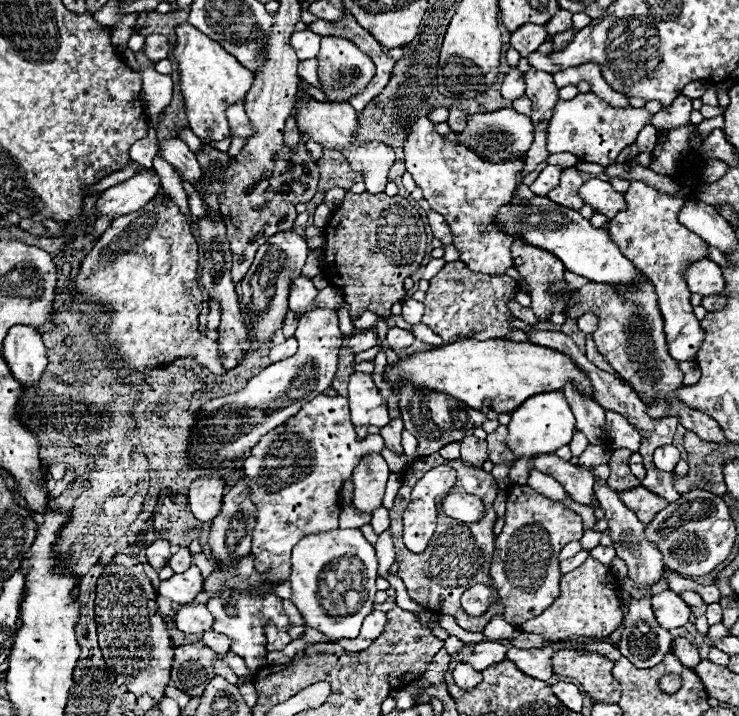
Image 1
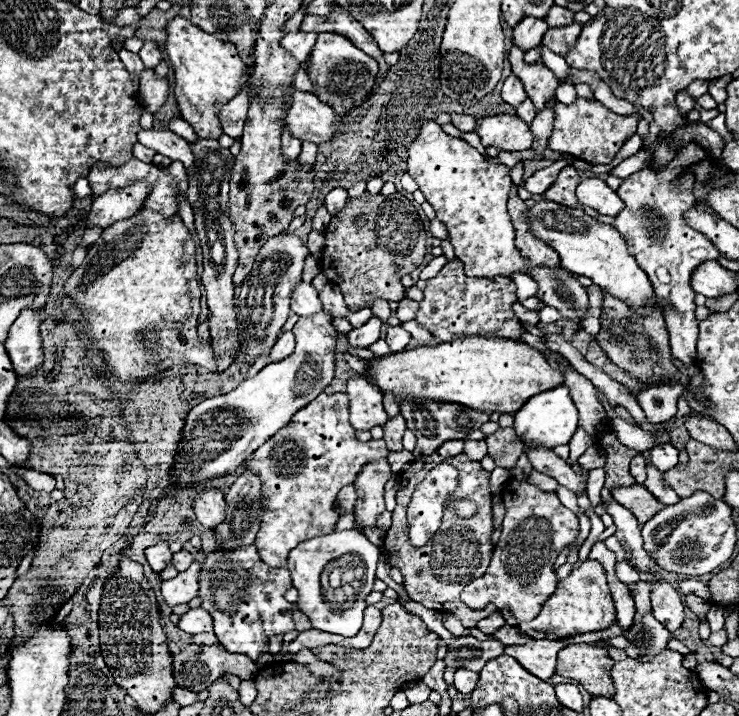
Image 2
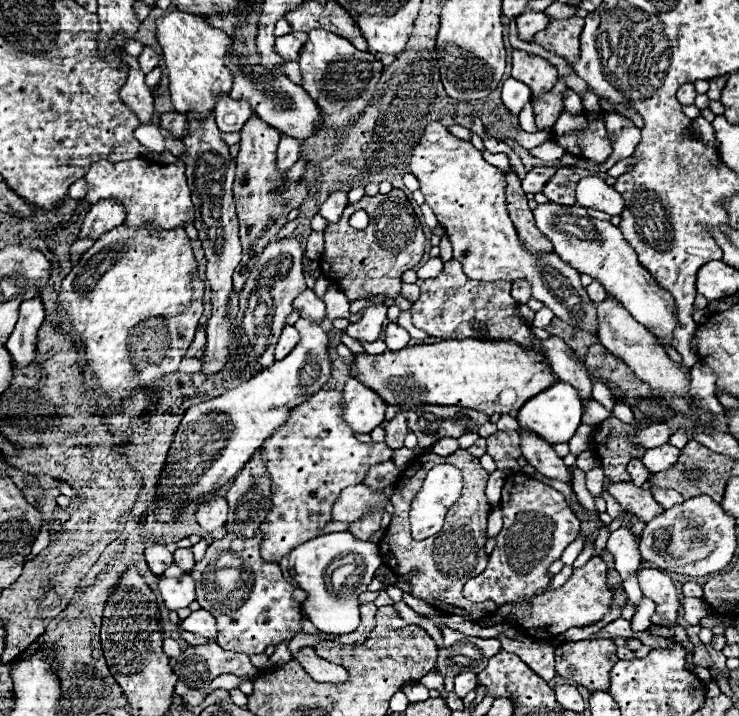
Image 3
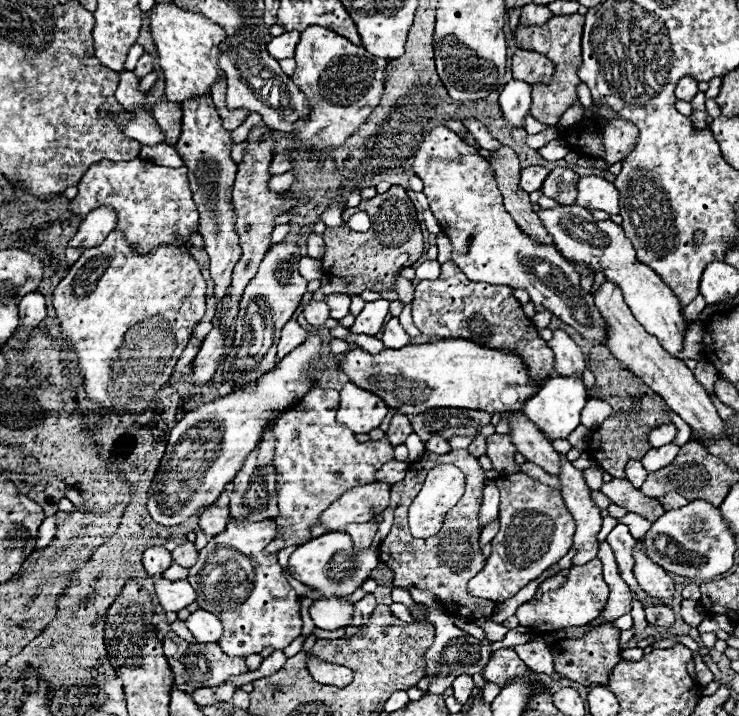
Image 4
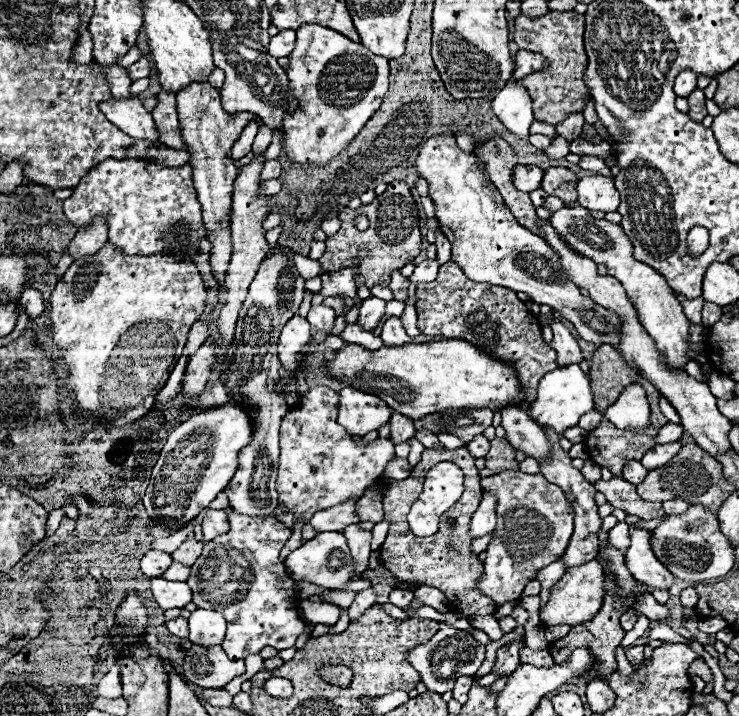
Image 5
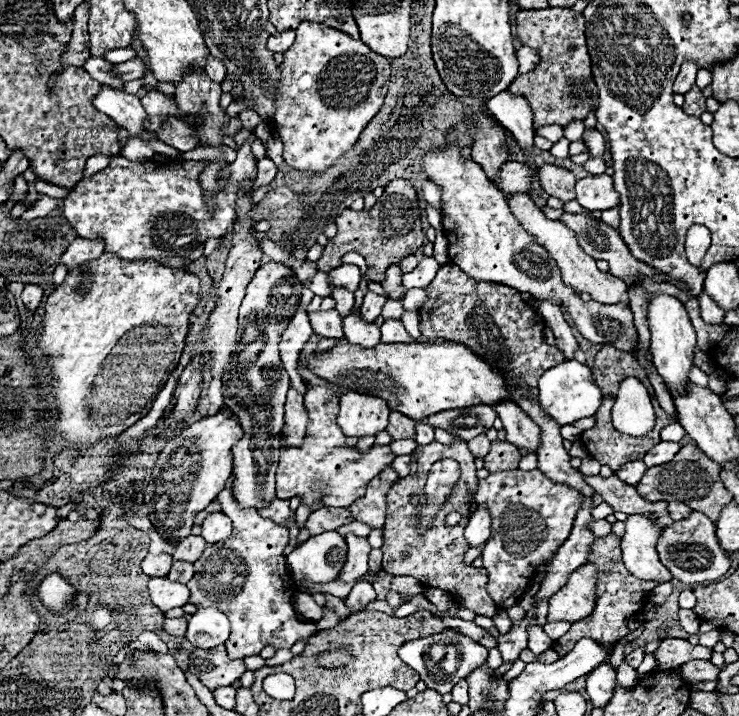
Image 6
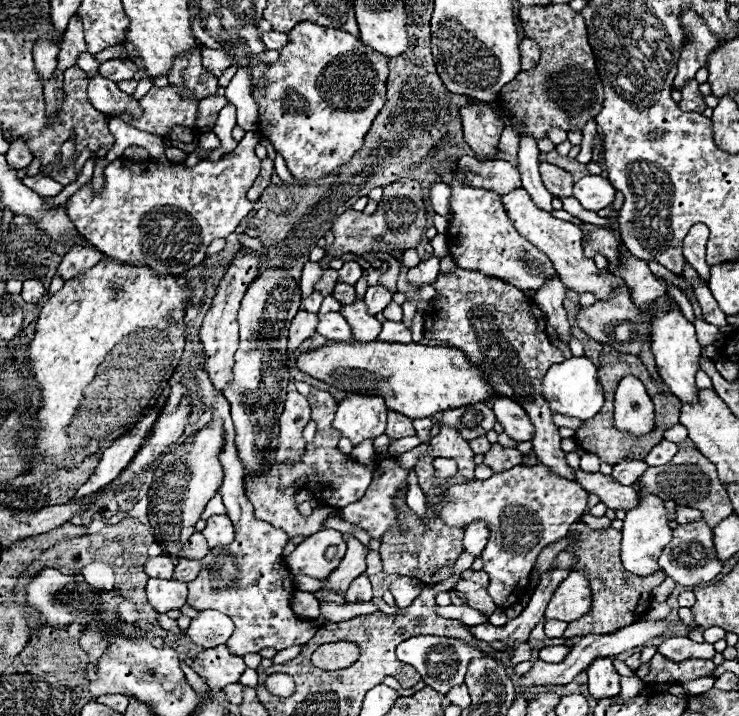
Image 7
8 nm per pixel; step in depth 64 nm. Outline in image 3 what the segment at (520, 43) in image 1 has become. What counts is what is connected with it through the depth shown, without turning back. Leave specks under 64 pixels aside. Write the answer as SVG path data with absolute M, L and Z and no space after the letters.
M524 10L518 16L518 38L524 42L530 42L530 38L542 30L542 26L548 26L548 16L546 12L534 12L534 10Z

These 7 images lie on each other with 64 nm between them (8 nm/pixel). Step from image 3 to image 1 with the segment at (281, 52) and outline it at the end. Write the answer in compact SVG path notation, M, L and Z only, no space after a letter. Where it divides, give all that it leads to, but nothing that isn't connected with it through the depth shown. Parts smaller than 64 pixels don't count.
M302 30L302 32L294 32L290 36L290 46L296 50L300 60L310 60L316 56L318 46L320 46L320 36L310 32L310 30Z

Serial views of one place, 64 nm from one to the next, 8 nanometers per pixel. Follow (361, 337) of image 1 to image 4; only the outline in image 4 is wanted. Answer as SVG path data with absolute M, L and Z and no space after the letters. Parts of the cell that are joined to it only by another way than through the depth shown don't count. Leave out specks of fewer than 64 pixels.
M374 300L374 302L366 302L366 306L362 308L362 312L356 316L356 322L352 324L350 332L356 334L368 334L368 336L376 336L384 324L384 318L388 314L388 300Z

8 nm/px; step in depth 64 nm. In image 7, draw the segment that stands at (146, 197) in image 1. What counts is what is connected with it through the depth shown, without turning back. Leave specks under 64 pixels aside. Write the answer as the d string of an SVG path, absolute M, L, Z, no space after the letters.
M72 246L68 254L62 258L58 266L60 278L66 282L70 278L76 278L78 274L84 274L92 266L96 266L102 260L102 252L96 248L84 248L84 246Z

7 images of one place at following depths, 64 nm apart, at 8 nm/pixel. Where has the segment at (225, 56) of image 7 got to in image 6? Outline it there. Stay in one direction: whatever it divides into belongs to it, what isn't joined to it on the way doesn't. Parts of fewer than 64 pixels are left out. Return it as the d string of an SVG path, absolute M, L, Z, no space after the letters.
M208 54L204 70L206 70L206 74L210 74L210 78L214 78L214 82L218 82L218 84L220 84L220 82L224 80L224 76L226 76L226 66L224 66L224 62L218 60L218 58L214 58L212 54Z

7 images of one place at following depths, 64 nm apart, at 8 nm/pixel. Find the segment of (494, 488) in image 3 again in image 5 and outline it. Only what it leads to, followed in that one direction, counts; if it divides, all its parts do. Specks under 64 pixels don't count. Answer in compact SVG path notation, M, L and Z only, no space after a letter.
M486 494L478 506L478 510L472 514L470 520L470 538L482 538L490 534L496 528L496 502L492 494Z

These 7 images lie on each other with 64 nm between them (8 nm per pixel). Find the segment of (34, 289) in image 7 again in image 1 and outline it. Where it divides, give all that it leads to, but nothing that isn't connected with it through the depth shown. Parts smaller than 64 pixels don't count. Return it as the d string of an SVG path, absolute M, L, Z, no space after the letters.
M16 324L8 330L2 346L2 356L6 358L14 378L28 386L38 382L48 362L40 332L26 324Z

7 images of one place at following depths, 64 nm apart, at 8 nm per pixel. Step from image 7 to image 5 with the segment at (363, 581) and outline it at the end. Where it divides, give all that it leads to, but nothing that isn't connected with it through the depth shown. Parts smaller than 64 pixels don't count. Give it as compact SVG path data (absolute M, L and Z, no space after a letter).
M366 588L366 590L356 592L354 602L352 602L352 606L348 608L348 612L350 612L352 618L358 618L362 612L366 612L368 608L372 608L374 604L376 604L376 592L374 592L372 588Z

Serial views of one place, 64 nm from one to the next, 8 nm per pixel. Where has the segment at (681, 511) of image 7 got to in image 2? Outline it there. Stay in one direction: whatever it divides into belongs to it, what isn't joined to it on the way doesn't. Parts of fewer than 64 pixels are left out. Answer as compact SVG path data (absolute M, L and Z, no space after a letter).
M646 464L646 470L648 470L648 478L646 478L644 486L658 498L658 502L662 502L666 506L672 506L674 502L682 500L674 490L670 490L670 486L666 486L662 482L662 472L660 470L654 470L654 466L650 466L650 464Z

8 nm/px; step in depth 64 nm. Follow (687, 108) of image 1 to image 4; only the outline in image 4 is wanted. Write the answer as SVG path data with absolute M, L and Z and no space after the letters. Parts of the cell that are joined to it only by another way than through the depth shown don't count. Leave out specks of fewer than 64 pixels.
M684 76L684 78L678 80L678 84L676 84L676 96L678 96L678 100L690 102L690 98L694 98L696 92L698 92L698 82L694 78Z

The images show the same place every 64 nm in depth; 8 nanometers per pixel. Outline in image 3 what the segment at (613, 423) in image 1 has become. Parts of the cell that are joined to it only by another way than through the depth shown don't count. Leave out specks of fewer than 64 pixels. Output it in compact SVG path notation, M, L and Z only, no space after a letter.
M656 422L656 424L652 424L652 426L648 426L648 428L632 434L630 442L638 444L642 448L654 448L654 446L658 448L658 446L664 446L670 440L670 434L672 434L672 430L670 430L668 424Z

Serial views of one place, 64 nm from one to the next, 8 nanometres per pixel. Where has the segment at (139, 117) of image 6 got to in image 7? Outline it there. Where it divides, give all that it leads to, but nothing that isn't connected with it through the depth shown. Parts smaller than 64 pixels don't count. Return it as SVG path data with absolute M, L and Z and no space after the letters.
M100 74L88 76L86 80L88 80L88 98L96 110L108 112L112 116L118 116L122 112L132 112L134 116L138 116L138 100L122 92L116 86L116 82Z

